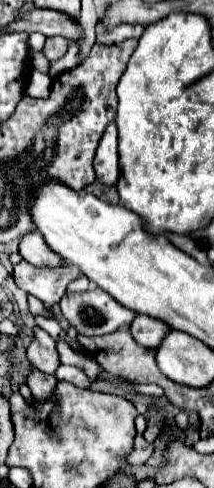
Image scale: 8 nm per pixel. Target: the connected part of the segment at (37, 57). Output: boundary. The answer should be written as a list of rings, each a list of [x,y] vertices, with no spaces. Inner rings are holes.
[[[30,52],[30,54],[28,54],[28,65],[33,69],[40,70],[42,73],[47,74],[49,64],[50,62],[44,56],[43,52]]]

